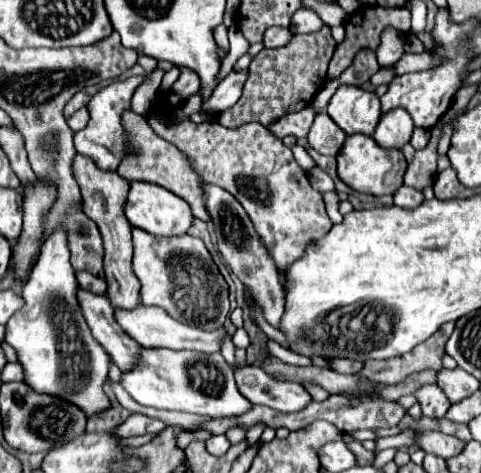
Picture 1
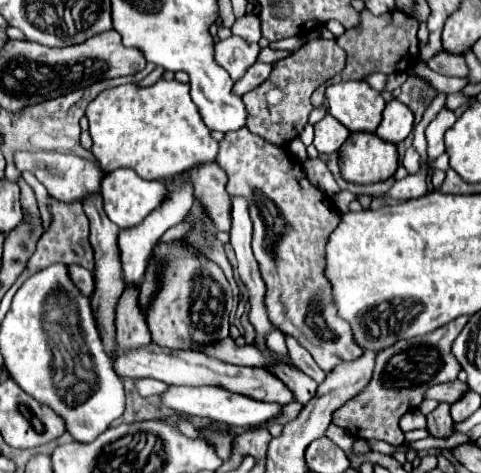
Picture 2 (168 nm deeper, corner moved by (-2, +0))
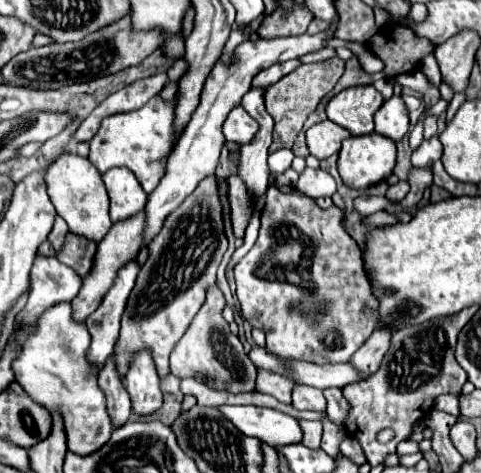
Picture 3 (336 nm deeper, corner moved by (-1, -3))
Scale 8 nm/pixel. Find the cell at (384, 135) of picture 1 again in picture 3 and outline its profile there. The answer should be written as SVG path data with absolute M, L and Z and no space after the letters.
M393 95L375 113L375 131L383 137L399 141L409 131L409 113L401 97Z

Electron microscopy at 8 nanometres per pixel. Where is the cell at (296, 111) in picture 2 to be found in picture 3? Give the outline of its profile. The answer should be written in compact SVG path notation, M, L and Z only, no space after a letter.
M335 55L327 61L319 61L319 63L311 63L311 65L299 65L287 77L279 79L275 85L265 89L265 107L267 107L267 113L275 121L273 145L269 147L269 153L275 153L277 149L293 145L293 141L299 135L299 131L301 131L303 123L307 121L309 113L317 107L321 97L335 87L337 79L341 75L343 75L343 59Z

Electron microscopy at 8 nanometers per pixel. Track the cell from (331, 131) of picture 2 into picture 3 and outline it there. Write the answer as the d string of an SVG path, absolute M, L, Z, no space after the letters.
M329 119L321 121L307 131L309 153L315 155L317 159L327 159L341 149L343 139L347 139L347 137L349 137L347 129L339 127L337 123L333 123Z

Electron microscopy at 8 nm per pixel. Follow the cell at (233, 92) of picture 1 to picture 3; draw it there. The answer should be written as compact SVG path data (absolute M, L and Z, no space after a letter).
M291 59L291 61L279 63L279 65L271 65L269 69L263 69L263 71L259 71L259 73L253 77L251 87L257 87L257 89L267 89L269 85L277 83L281 77L285 77L287 73L291 73L297 65L299 65L299 61L297 61L297 59Z

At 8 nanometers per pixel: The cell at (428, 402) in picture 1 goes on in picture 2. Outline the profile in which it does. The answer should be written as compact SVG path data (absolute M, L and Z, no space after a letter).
M440 404L434 412L428 414L428 432L434 438L448 438L454 434L454 422L450 418L448 404Z

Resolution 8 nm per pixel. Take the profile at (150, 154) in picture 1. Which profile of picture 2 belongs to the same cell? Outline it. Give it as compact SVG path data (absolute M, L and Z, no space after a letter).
M208 162L206 166L194 168L190 172L190 180L194 184L194 196L204 204L216 228L222 232L230 232L232 206L230 206L230 194L226 192L228 182L226 172L216 162Z

